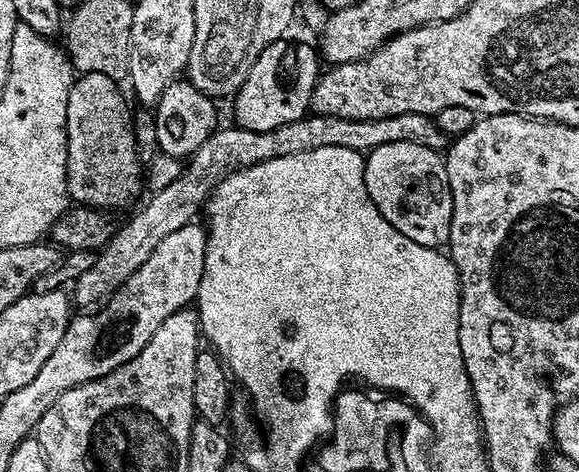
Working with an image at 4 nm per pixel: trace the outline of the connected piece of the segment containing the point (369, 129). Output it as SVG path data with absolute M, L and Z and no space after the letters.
M312 112L298 118L298 122L286 122L286 126L274 126L274 130L246 130L239 126L232 128L217 127L198 146L194 155L187 157L178 178L170 182L170 186L162 186L151 193L152 197L135 209L136 213L128 221L117 227L114 238L106 242L106 246L96 253L94 266L78 278L71 289L70 296L75 307L80 310L92 310L119 290L154 254L158 242L162 238L174 234L174 230L182 230L182 226L193 223L196 216L201 215L213 190L225 176L237 168L249 168L258 162L270 162L270 158L286 158L286 154L302 154L306 150L318 150L318 146L346 146L361 154L372 152L378 146L386 146L386 142L418 142L418 146L447 149L450 137L438 125L435 119L426 114L394 114L390 118L370 118L369 120L351 120L338 118L330 114Z

